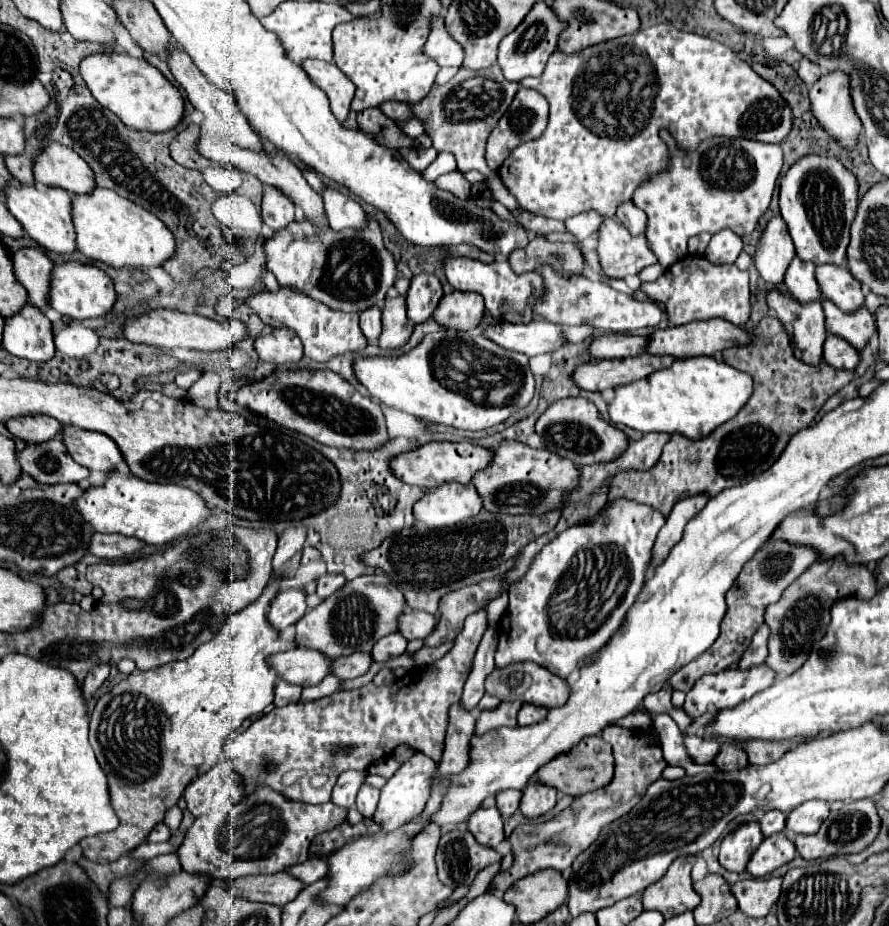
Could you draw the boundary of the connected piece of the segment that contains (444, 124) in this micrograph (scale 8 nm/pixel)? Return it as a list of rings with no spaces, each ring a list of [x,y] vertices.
[[[497,65],[487,67],[483,71],[465,71],[461,67],[449,83],[445,83],[443,87],[433,87],[429,95],[413,107],[413,113],[417,119],[423,119],[427,123],[427,135],[433,139],[433,147],[437,151],[449,151],[455,155],[459,171],[467,173],[469,169],[477,169],[487,178],[487,188],[497,201],[509,210],[521,211],[515,197],[504,186],[499,175],[487,167],[483,157],[487,137],[511,105],[517,87],[517,83],[511,83],[503,77]]]

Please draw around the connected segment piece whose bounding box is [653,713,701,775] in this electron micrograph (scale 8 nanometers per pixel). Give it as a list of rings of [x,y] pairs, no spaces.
[[[659,713],[653,721],[653,725],[657,727],[659,731],[659,737],[661,737],[661,749],[663,749],[663,757],[667,759],[669,765],[677,765],[677,767],[683,767],[687,775],[695,775],[699,773],[701,765],[695,763],[687,749],[685,749],[685,743],[683,743],[683,735],[677,727],[677,723],[671,719],[671,715],[663,715]]]

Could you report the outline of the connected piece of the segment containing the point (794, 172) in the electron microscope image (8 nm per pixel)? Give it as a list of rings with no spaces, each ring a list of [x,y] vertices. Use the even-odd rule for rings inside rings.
[[[807,155],[797,161],[781,181],[779,205],[797,249],[797,257],[815,265],[847,265],[849,227],[857,211],[857,179],[835,157]]]

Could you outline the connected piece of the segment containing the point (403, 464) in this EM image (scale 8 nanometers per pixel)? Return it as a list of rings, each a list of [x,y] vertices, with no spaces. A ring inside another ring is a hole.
[[[431,441],[405,455],[391,459],[391,471],[407,485],[419,485],[419,487],[425,487],[427,491],[433,491],[435,487],[443,483],[451,483],[451,481],[465,485],[473,479],[477,471],[487,469],[491,463],[493,463],[493,451],[481,445],[473,445],[469,441],[459,441],[459,443]]]

